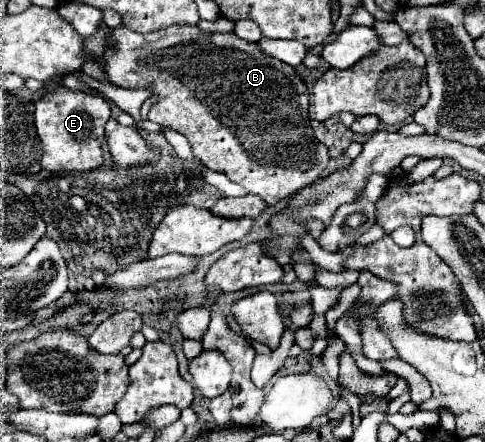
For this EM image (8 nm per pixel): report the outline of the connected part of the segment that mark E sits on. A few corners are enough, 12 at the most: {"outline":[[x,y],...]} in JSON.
{"outline":[[59,87],[35,103],[43,169],[103,165],[111,105]]}

